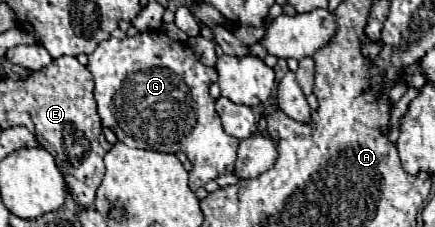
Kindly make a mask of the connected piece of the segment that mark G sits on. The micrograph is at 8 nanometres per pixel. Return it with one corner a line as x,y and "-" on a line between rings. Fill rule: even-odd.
145,31
125,39
109,37
105,43
101,43
101,47
97,47
97,51
89,55
87,67
91,67
91,75
95,79
95,101
99,105
101,123
103,127
109,127
119,141
129,147
153,149
161,153
183,151
193,163
193,169
189,171
191,191
197,191
219,175
233,173
239,141
223,131
221,119
215,113
213,99
209,95
209,83
215,81
217,75
195,57
189,45
171,41
163,31

